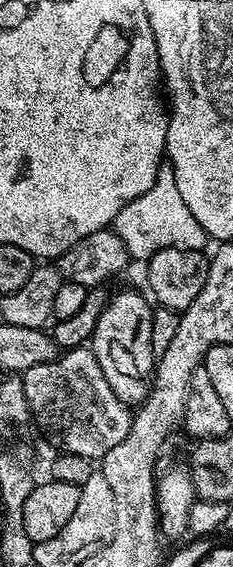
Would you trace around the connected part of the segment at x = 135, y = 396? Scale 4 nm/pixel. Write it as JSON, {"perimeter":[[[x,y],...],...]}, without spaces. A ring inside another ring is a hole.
{"perimeter":[[[120,290],[116,295],[112,294],[98,316],[90,339],[90,348],[98,360],[98,368],[102,368],[102,376],[106,376],[106,384],[114,388],[114,396],[118,396],[118,400],[125,402],[129,408],[139,407],[148,397],[156,368],[157,356],[150,344],[154,306],[145,298],[136,290]]]}

